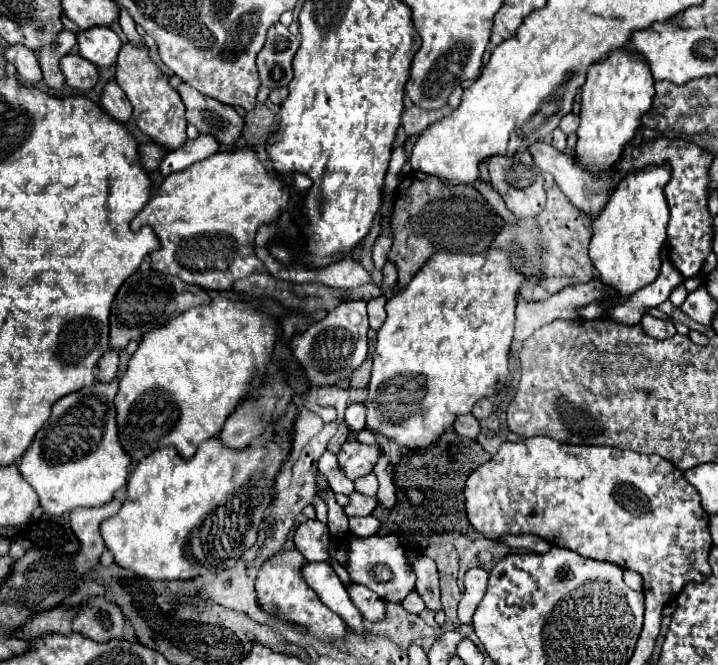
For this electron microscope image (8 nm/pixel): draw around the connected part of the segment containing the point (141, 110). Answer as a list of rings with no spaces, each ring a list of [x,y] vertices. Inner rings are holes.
[[[124,44],[118,62],[116,62],[116,82],[128,96],[132,108],[134,108],[134,120],[136,126],[150,136],[158,146],[164,150],[176,150],[186,142],[186,116],[184,116],[184,104],[178,96],[178,92],[170,86],[168,76],[160,72],[160,68],[150,60],[146,48],[134,48],[130,44]]]

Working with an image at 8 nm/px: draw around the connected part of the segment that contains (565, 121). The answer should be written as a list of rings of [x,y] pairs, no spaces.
[[[574,112],[566,114],[566,116],[562,118],[562,122],[560,122],[560,128],[562,128],[562,132],[564,132],[564,134],[576,132],[576,130],[578,130],[578,126],[580,126],[580,118],[578,118],[578,114],[574,114]]]

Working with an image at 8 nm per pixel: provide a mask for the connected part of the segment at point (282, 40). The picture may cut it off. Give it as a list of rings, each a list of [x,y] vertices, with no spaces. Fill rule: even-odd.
[[[280,22],[268,30],[268,38],[264,48],[256,58],[258,74],[264,86],[280,88],[288,86],[292,80],[292,58],[300,46],[300,40],[290,34],[286,26]]]

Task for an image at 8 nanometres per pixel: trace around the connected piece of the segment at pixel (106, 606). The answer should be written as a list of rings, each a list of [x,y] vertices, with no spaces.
[[[94,598],[72,620],[72,630],[94,642],[108,642],[124,638],[124,624],[124,616],[116,604],[108,598]]]

